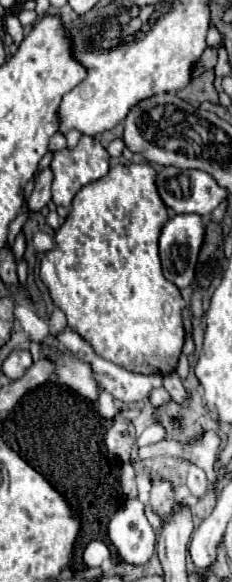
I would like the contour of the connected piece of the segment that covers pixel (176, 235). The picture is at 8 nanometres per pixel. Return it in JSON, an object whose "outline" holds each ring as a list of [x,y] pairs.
{"outline":[[[175,215],[171,217],[159,239],[159,255],[163,273],[179,289],[191,285],[195,275],[195,263],[203,245],[205,225],[201,215]]]}

